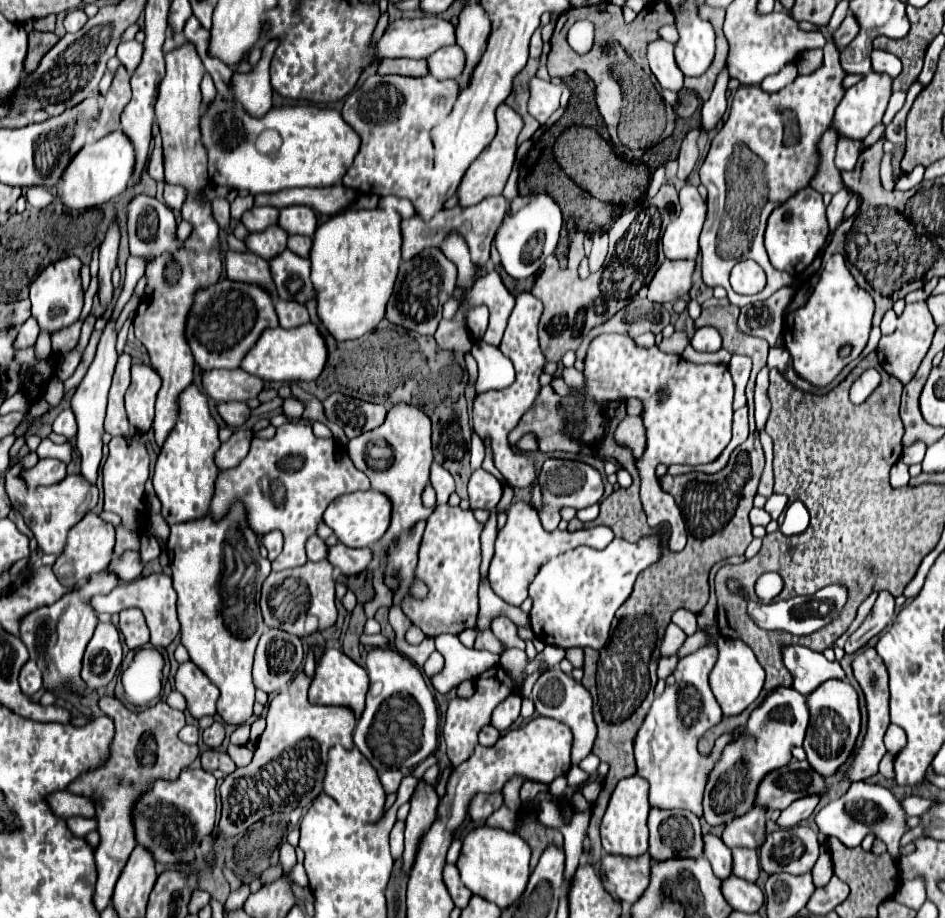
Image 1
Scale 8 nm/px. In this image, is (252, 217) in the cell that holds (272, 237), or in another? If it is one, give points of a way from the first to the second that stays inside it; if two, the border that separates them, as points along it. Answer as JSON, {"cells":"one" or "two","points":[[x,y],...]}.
{"cells":"two","points":[[250,233],[257,233],[263,231],[264,229],[267,229],[268,227],[271,227],[272,225],[278,224]]}

